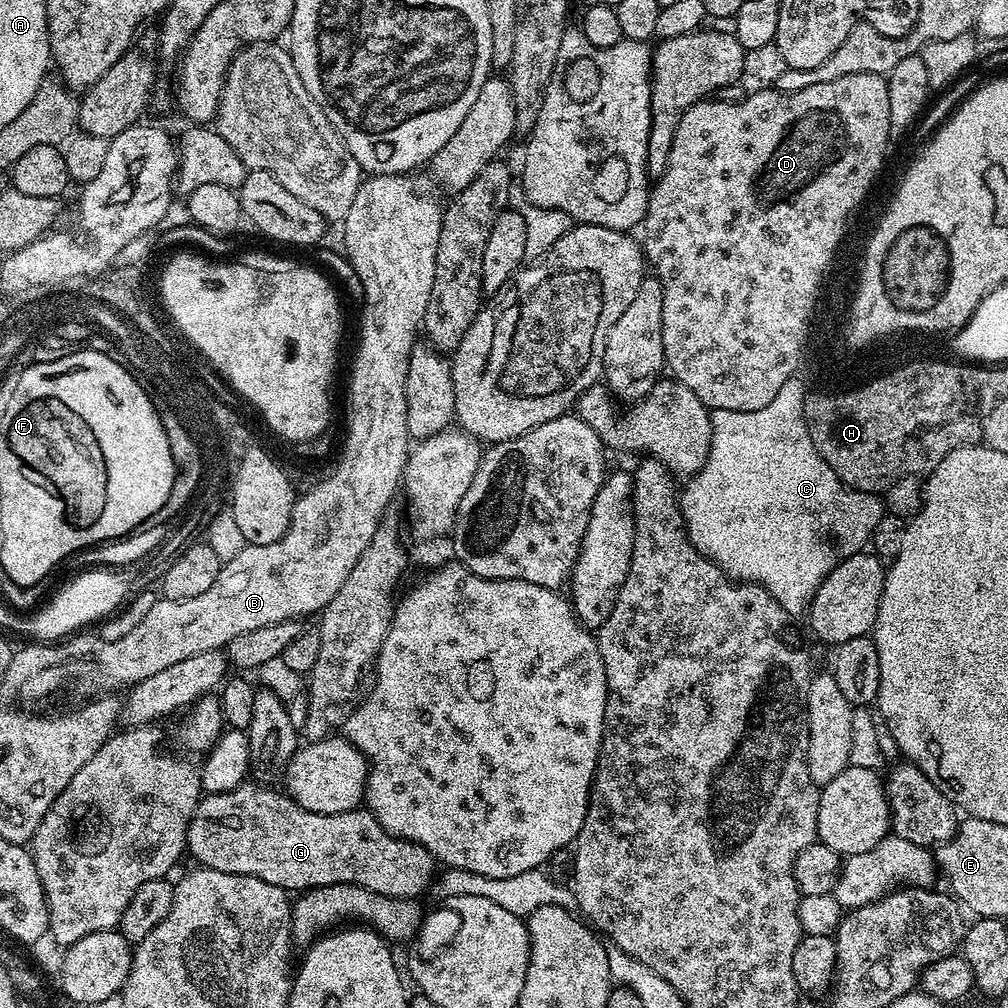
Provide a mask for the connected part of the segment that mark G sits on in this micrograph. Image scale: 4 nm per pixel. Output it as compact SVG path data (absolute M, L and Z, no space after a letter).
M245 782L239 784L234 790L226 790L225 792L213 792L205 795L201 799L199 806L196 808L195 814L188 827L188 847L187 855L196 859L197 865L205 868L213 868L214 870L222 870L226 874L242 874L243 876L253 876L254 878L262 878L262 882L270 882L270 886L278 886L289 894L299 894L310 888L321 888L322 886L330 886L331 884L353 884L354 886L362 886L366 890L374 890L374 894L382 894L390 898L402 898L410 900L420 898L429 891L430 885L438 872L438 861L436 857L430 854L430 850L426 850L420 844L415 844L409 840L403 840L397 836L392 836L378 822L378 818L367 810L357 810L355 812L339 812L338 814L318 814L306 810L302 806L298 806L296 801L287 794L279 796L271 787L261 786L256 782Z

